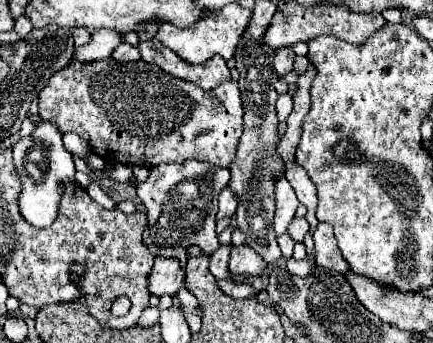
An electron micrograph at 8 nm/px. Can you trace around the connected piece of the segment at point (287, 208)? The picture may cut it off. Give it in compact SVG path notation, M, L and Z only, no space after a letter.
M284 174L276 180L276 216L274 216L274 228L280 234L286 234L290 222L296 216L296 208L300 206L292 186L284 178Z

